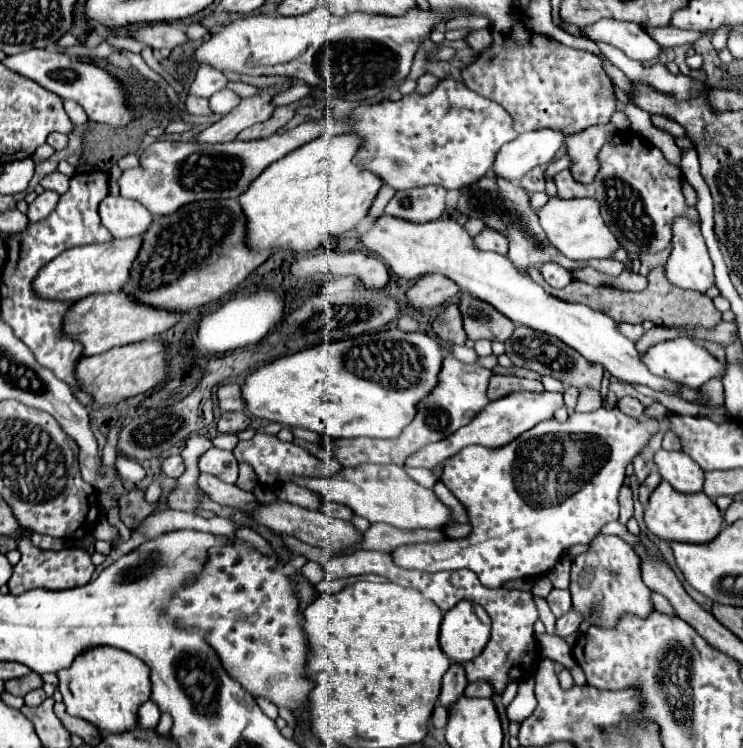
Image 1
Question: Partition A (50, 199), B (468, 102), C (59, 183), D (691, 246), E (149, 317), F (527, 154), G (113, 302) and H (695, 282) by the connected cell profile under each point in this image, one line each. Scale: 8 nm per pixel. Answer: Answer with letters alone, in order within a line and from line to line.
A
B
C
D H
E G
F

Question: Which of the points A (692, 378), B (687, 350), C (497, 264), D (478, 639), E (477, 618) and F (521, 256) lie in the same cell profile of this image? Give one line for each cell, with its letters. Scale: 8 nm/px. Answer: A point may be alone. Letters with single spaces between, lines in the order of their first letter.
A B
C
D E
F

